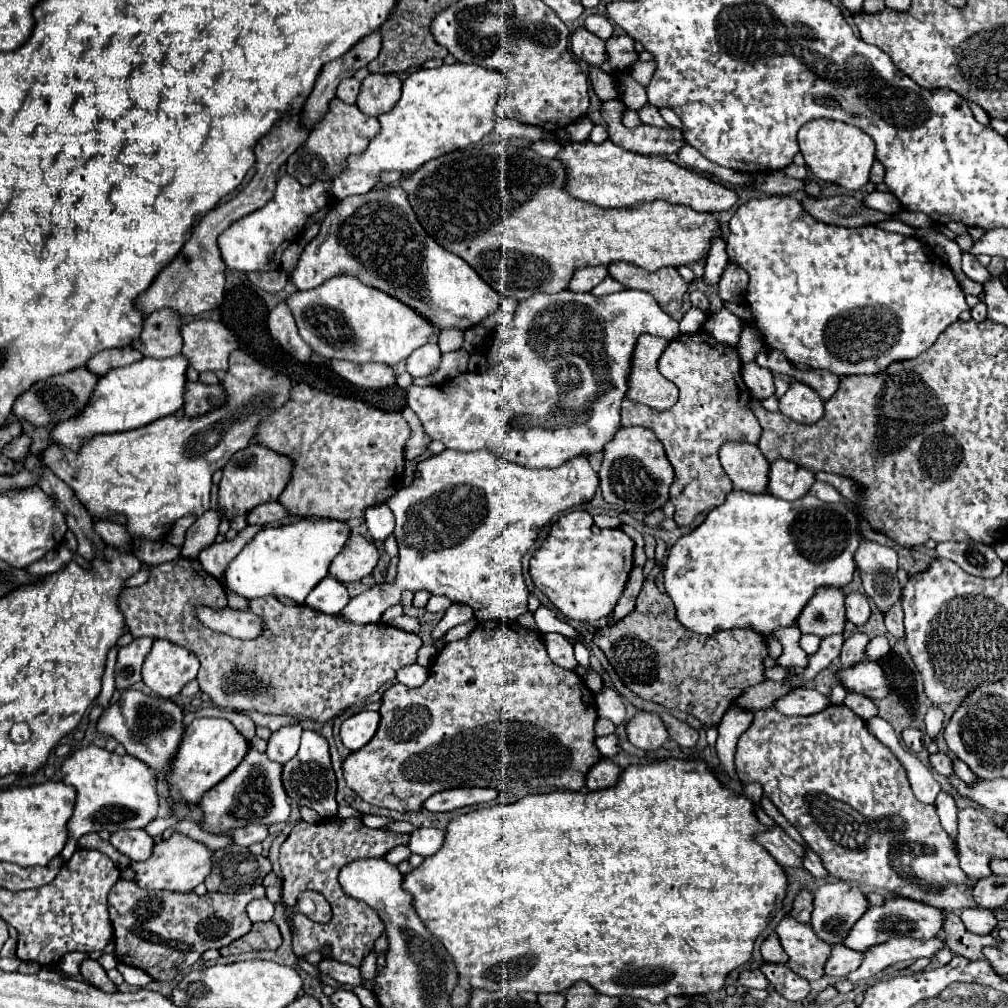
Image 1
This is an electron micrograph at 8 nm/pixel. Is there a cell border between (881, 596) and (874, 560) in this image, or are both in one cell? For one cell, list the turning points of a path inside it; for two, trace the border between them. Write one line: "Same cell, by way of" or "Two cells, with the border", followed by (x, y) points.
Same cell, by way of (879, 578)

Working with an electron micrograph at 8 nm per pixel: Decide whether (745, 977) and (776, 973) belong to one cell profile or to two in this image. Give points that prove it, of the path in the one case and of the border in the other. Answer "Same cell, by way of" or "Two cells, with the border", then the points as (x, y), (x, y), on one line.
Two cells, with the border (759, 969), (762, 971), (762, 974), (764, 974), (764, 976), (766, 976), (766, 978), (768, 979), (770, 988)

